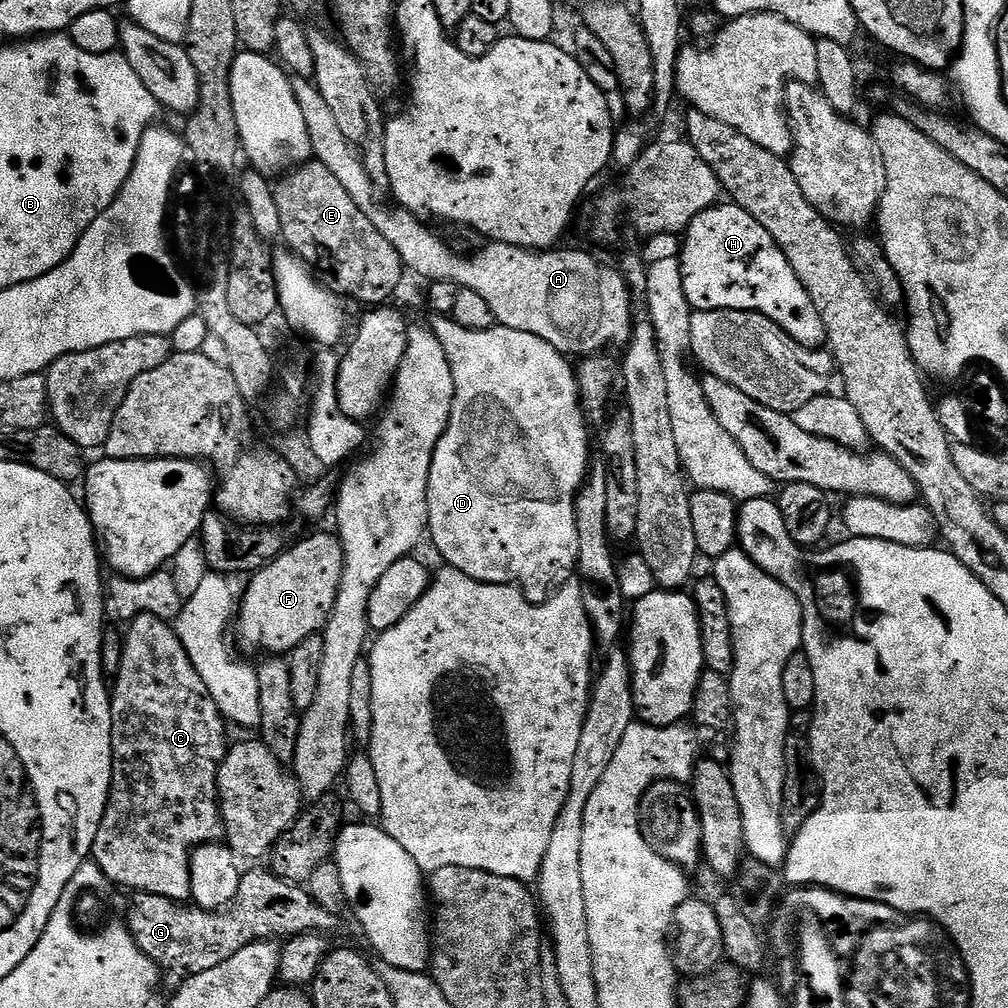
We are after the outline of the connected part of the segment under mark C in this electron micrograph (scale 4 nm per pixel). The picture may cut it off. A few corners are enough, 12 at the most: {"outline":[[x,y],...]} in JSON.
{"outline":[[127,621],[91,859],[191,897],[229,729],[169,621]]}

